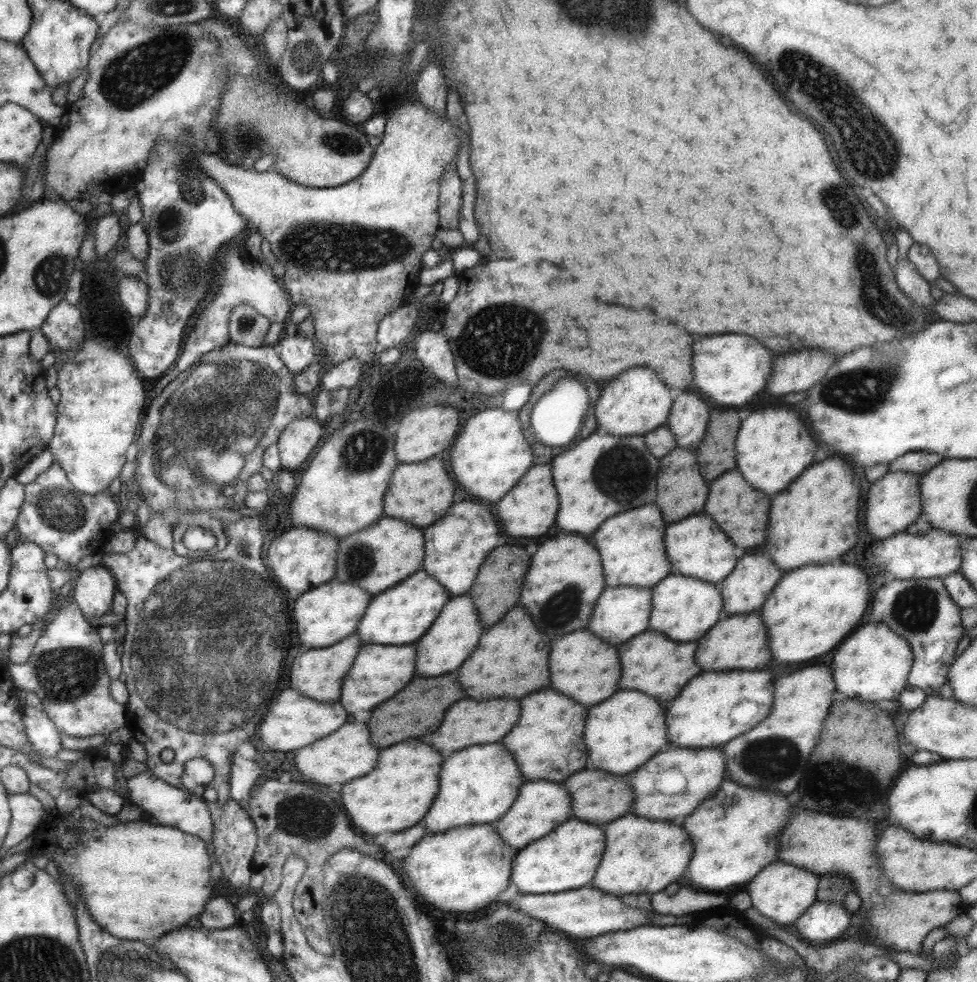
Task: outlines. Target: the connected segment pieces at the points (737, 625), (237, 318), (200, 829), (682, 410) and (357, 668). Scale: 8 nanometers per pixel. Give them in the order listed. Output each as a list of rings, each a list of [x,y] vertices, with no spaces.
[[[736,614],[716,623],[698,642],[696,662],[702,670],[762,670],[770,660],[768,634],[760,614]]]
[[[238,304],[228,318],[230,342],[258,348],[264,345],[270,324],[270,319],[258,313],[253,306]]]
[[[142,772],[142,776],[130,778],[125,784],[129,790],[128,797],[131,798],[132,802],[138,803],[144,809],[144,812],[146,810],[146,814],[156,818],[158,825],[173,826],[178,830],[193,834],[207,843],[210,843],[213,839],[212,816],[205,799],[201,799],[185,789],[179,789],[168,784],[168,782],[159,779],[152,772]]]
[[[684,392],[672,403],[666,425],[676,438],[678,447],[695,451],[708,428],[710,404],[692,392]]]
[[[363,643],[342,685],[341,702],[350,714],[375,709],[400,692],[417,675],[416,643],[381,645]]]

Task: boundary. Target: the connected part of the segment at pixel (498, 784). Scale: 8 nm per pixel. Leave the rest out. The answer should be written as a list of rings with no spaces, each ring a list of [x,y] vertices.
[[[501,741],[468,746],[454,752],[442,762],[440,788],[424,816],[424,826],[430,833],[442,833],[458,826],[491,824],[502,818],[518,797],[520,787],[526,782],[510,750]]]

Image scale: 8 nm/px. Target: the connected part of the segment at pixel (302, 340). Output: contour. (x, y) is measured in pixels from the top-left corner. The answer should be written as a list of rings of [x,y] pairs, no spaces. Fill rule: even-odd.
[[[297,332],[278,341],[277,349],[286,367],[294,374],[308,368],[320,350],[316,340]]]

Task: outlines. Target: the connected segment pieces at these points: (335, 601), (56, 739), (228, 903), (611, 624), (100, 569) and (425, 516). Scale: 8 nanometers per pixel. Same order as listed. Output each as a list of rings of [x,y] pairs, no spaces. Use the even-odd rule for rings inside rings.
[[[330,580],[326,584],[310,589],[310,592],[302,594],[292,610],[296,632],[306,648],[324,648],[340,642],[343,638],[357,633],[358,624],[362,620],[373,595],[346,582]]]
[[[25,705],[22,710],[24,728],[30,744],[34,746],[33,750],[40,757],[55,758],[62,748],[62,733],[58,727],[41,708]]]
[[[218,896],[211,898],[204,907],[199,920],[208,929],[224,929],[239,924],[236,903],[230,897]]]
[[[606,586],[602,595],[595,602],[592,615],[588,623],[588,630],[604,642],[619,646],[646,632],[650,628],[650,612],[652,610],[652,588],[636,586]]]
[[[100,564],[80,571],[75,579],[73,598],[86,619],[110,613],[117,584],[110,569]]]
[[[430,458],[420,464],[400,464],[394,470],[384,496],[383,515],[410,522],[412,526],[430,526],[438,522],[452,506],[454,480],[440,458]]]

